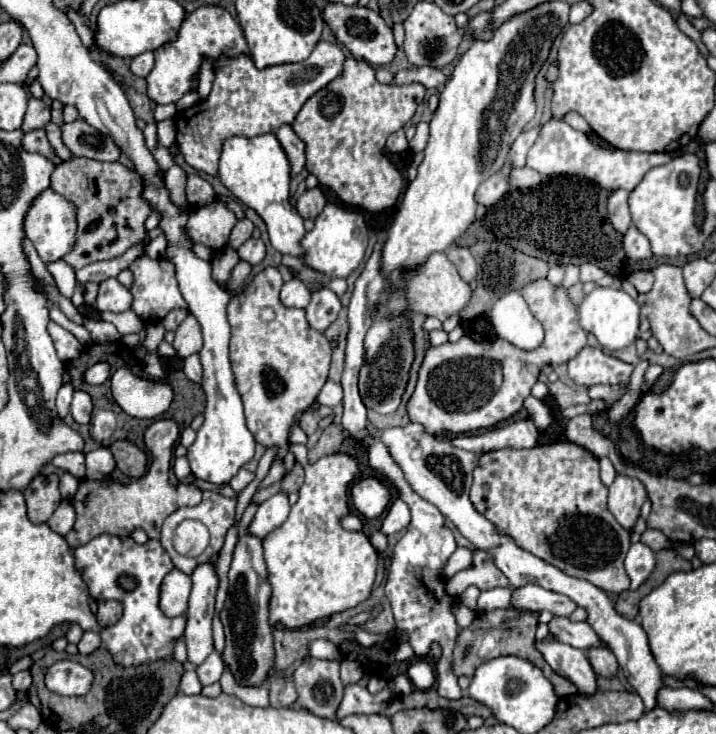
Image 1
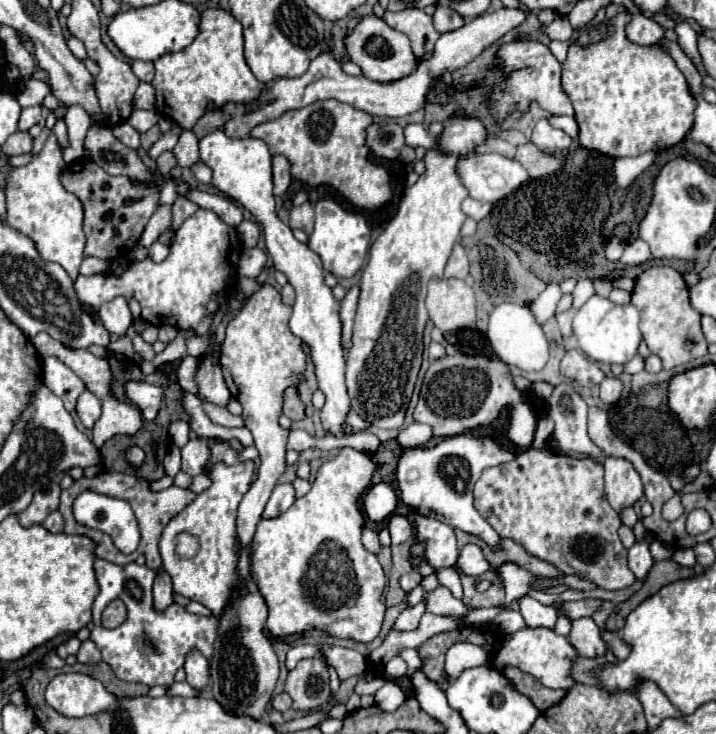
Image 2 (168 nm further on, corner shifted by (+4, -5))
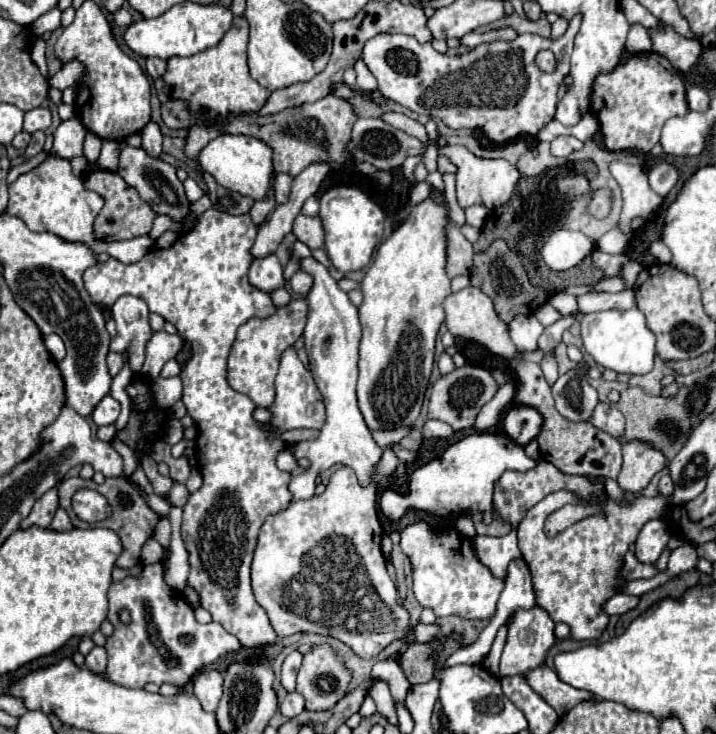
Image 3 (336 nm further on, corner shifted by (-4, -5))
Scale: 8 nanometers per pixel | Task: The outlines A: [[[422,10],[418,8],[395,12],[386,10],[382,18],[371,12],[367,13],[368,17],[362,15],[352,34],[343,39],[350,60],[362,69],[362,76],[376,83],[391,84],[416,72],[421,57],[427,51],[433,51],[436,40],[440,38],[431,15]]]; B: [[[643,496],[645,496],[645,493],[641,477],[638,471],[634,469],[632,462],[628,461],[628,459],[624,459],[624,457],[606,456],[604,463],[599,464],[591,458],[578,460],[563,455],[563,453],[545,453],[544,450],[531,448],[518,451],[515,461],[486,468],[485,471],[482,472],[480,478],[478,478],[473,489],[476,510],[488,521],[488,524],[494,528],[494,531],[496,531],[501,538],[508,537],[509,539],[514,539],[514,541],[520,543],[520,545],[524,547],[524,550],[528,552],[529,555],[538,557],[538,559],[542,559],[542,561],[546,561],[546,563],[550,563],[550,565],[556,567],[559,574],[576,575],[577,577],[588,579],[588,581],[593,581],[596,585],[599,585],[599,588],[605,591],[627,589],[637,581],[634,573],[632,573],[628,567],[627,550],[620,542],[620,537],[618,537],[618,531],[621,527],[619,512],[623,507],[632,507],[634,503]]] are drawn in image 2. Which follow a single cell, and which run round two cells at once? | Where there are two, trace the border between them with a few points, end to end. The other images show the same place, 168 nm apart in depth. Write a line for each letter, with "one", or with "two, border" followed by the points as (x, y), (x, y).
A: two, border (382, 18), (388, 25), (399, 30), (408, 38), (410, 48), (420, 58)
B: two, border (603, 464), (603, 491), (605, 497), (609, 504), (619, 511)

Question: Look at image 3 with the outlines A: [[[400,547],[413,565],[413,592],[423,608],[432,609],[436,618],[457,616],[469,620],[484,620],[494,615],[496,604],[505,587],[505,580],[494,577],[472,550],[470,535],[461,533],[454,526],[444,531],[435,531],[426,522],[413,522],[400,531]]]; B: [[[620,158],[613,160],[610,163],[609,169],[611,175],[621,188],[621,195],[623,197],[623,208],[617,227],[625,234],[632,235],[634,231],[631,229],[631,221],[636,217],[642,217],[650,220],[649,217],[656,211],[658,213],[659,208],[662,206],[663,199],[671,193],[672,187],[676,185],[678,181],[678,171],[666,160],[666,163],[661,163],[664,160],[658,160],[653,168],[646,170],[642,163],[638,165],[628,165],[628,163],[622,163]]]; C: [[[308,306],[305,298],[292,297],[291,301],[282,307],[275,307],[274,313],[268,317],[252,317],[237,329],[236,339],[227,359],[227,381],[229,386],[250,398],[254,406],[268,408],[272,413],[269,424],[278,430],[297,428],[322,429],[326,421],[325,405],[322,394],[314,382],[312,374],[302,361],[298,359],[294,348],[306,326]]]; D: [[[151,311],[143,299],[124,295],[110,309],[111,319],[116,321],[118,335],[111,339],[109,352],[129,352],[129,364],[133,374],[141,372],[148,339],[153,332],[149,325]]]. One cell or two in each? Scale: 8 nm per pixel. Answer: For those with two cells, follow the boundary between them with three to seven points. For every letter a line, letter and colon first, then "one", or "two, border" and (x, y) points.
A: one
B: two, border (647, 170), (646, 178), (648, 185), (663, 198)
C: two, border (293, 346), (289, 346), (280, 355), (274, 379), (275, 397), (269, 408)
D: one

